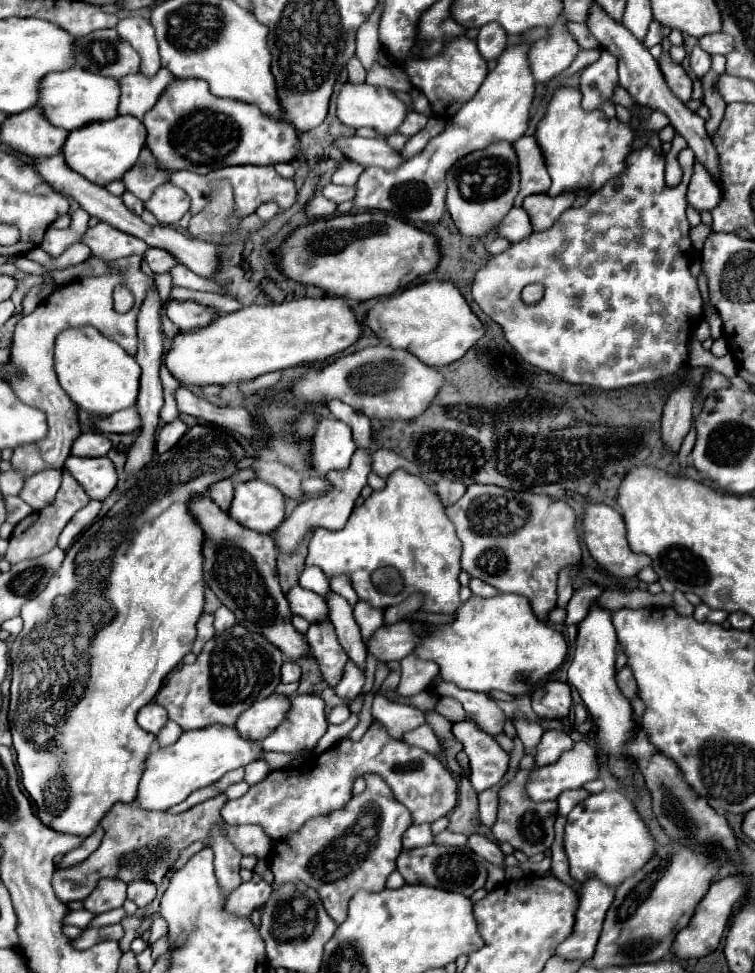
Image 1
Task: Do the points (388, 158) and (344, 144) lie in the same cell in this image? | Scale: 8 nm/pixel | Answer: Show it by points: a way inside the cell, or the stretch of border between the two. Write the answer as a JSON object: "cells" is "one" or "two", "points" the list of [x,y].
{"cells":"one","points":[[378,159]]}

